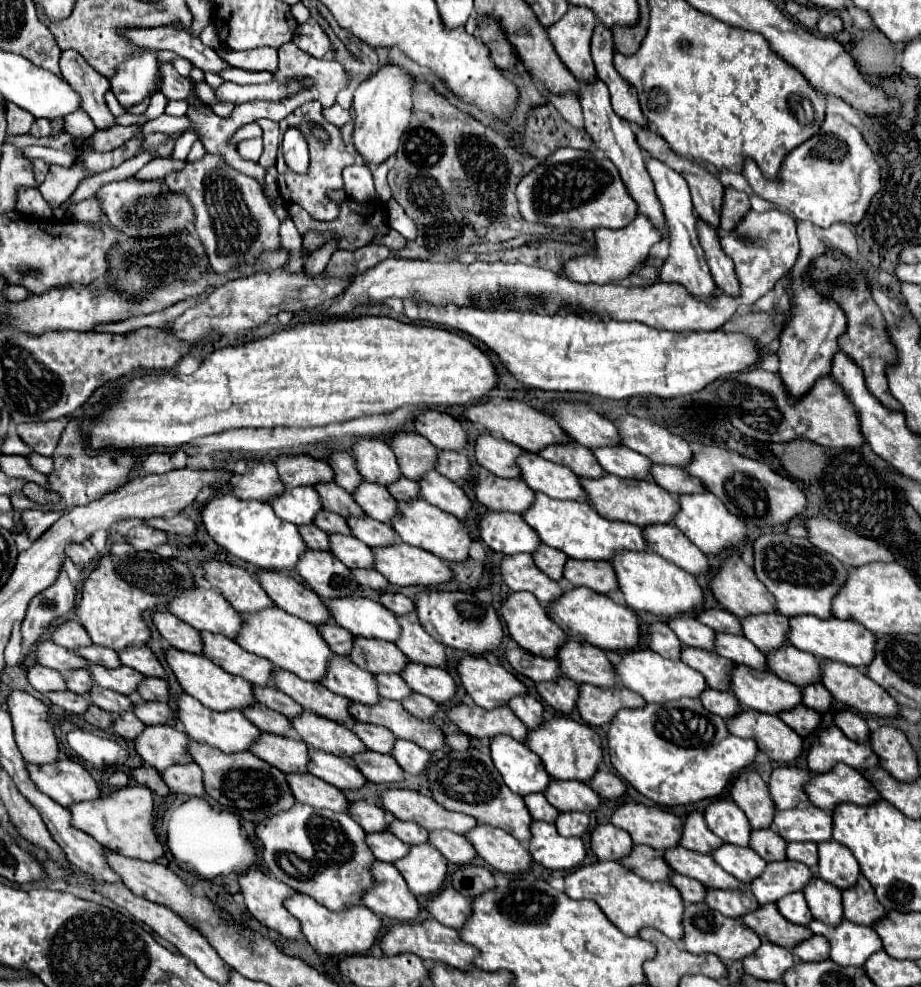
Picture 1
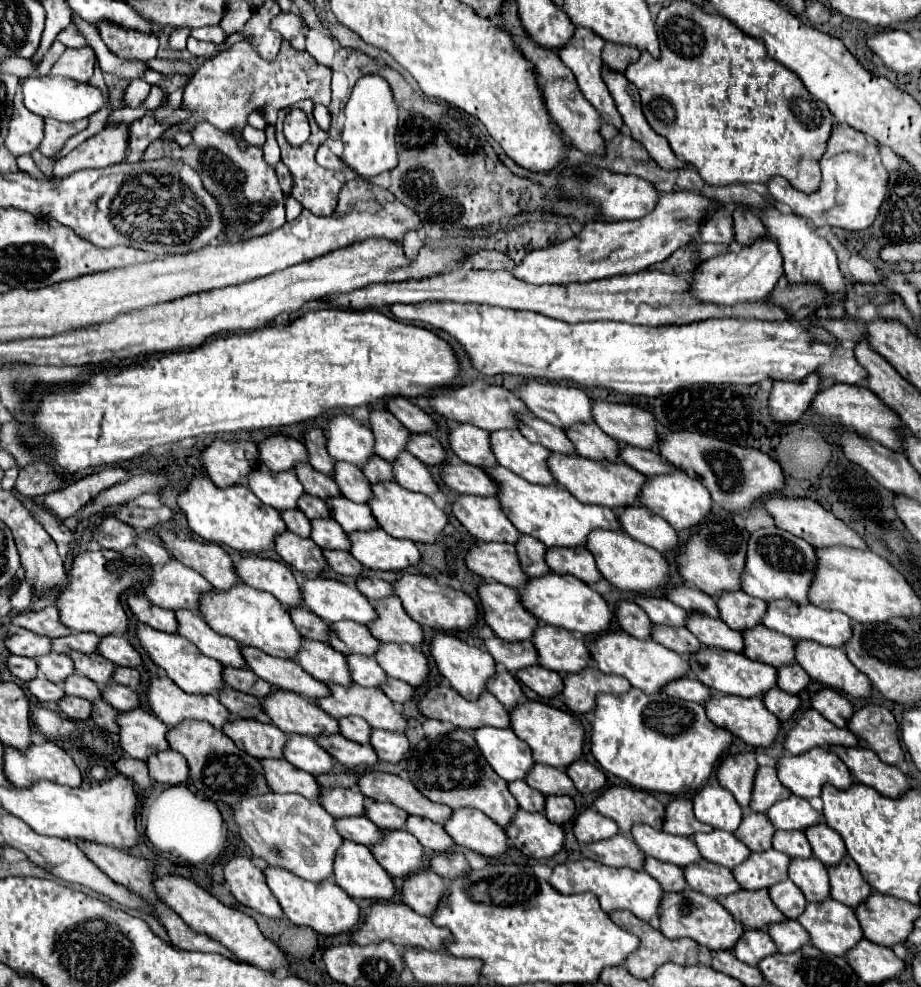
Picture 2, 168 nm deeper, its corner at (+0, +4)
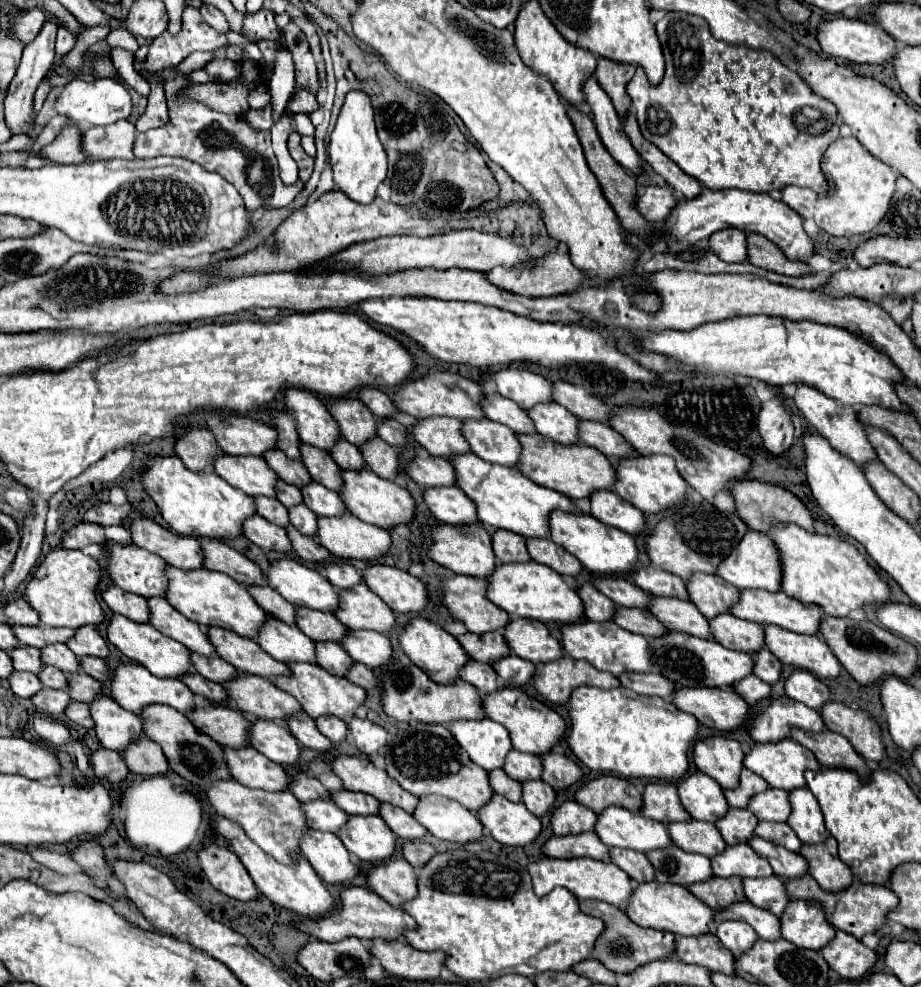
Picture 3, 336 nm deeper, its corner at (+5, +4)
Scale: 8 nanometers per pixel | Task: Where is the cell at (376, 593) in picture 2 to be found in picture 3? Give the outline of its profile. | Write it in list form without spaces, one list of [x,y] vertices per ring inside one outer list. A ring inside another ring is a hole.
[[[326,564],[324,574],[336,588],[352,588],[360,584],[360,572],[350,564]]]

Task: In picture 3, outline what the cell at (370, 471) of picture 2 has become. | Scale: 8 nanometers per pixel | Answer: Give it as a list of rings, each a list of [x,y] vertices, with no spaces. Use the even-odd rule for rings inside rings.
[[[338,438],[336,444],[328,450],[328,454],[332,456],[332,460],[340,466],[340,468],[348,468],[348,470],[360,470],[364,468],[364,460],[360,456],[360,450],[352,444],[348,444],[348,440]]]

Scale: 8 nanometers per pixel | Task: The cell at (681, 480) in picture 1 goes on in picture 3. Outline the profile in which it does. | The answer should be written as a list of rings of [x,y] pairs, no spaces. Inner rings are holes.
[[[580,420],[578,436],[584,444],[598,448],[608,458],[624,458],[624,456],[636,456],[638,452],[628,446],[628,442],[612,430],[604,422],[592,422],[592,420]]]

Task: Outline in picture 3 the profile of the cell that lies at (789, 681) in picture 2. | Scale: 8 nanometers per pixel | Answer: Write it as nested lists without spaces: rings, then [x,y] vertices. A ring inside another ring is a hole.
[[[766,648],[758,650],[754,656],[752,656],[752,662],[754,662],[754,668],[752,668],[752,674],[758,676],[760,680],[768,682],[768,684],[774,684],[780,680],[780,662],[776,658],[770,656],[770,652]]]

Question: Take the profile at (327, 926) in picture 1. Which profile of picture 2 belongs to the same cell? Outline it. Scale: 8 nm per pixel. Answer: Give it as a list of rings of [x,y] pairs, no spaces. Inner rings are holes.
[[[265,868],[267,884],[275,898],[279,900],[285,916],[297,924],[297,926],[309,926],[321,936],[337,936],[343,932],[353,932],[361,920],[361,908],[357,902],[341,890],[335,882],[325,882],[325,884],[313,884],[305,882],[299,876],[293,876],[293,872],[285,872],[283,868]]]

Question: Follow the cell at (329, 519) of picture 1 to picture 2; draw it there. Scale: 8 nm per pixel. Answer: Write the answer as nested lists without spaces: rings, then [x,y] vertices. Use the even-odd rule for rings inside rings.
[[[305,494],[301,498],[301,504],[299,504],[299,510],[309,518],[309,520],[315,520],[315,518],[331,518],[331,510],[327,508],[327,504],[315,496],[309,496]]]

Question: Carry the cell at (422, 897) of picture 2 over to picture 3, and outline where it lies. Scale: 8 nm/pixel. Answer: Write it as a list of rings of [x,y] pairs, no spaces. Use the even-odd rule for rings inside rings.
[[[392,856],[388,862],[372,866],[366,872],[366,884],[392,906],[402,906],[404,900],[416,896],[414,868],[400,856]]]

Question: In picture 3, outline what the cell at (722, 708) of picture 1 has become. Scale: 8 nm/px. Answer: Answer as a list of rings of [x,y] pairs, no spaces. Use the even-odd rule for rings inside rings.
[[[644,672],[644,674],[624,674],[618,678],[620,684],[628,690],[634,690],[636,694],[646,694],[646,696],[660,696],[664,700],[668,700],[676,686],[668,680],[664,680],[664,676],[660,676],[658,672]]]

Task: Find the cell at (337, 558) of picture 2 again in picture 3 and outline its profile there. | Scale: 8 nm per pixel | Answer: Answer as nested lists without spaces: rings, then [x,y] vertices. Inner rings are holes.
[[[292,524],[286,526],[286,532],[288,532],[288,538],[290,538],[290,544],[292,544],[292,550],[302,558],[302,560],[310,560],[310,562],[324,562],[330,552],[316,544],[314,538],[308,538],[300,532],[296,532],[296,528],[292,528]]]

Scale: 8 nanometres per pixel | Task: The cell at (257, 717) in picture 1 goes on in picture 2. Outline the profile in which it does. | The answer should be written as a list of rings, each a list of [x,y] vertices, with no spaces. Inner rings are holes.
[[[225,688],[225,692],[221,692],[219,696],[221,704],[225,704],[225,708],[229,708],[229,712],[233,712],[233,716],[239,718],[257,718],[259,714],[263,714],[263,706],[261,700],[249,694],[241,694],[233,688]]]

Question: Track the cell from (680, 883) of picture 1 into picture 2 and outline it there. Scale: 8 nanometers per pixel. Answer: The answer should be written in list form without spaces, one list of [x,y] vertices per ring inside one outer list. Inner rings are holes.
[[[645,858],[645,872],[653,874],[655,880],[663,886],[665,892],[683,892],[687,888],[687,880],[683,876],[683,870],[675,864],[661,862],[657,858]]]

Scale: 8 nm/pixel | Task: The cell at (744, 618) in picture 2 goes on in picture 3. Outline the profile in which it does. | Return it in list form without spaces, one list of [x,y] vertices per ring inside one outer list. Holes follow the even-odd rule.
[[[696,572],[690,576],[690,580],[686,580],[686,592],[690,602],[706,618],[728,612],[728,608],[736,602],[738,596],[738,590],[732,588],[732,584],[720,580],[720,576],[702,574],[702,572]]]

